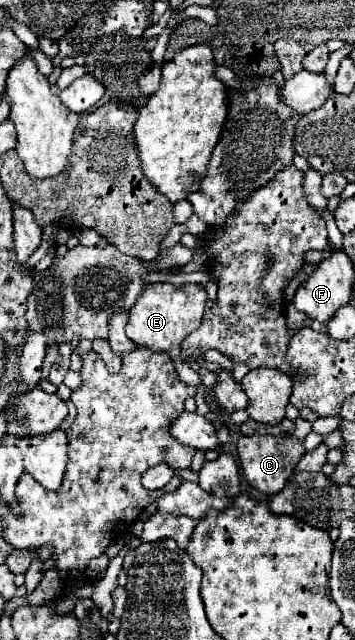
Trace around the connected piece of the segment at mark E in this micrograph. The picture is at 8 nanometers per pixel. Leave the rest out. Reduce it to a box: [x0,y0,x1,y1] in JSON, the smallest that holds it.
[126,282,206,362]

